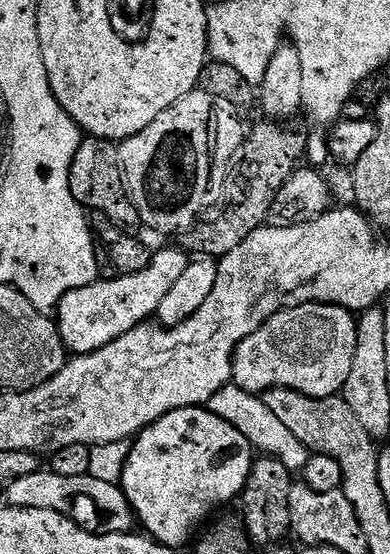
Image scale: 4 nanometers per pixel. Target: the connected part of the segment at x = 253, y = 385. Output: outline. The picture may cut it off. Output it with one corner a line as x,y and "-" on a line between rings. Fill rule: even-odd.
306,302
300,306
289,306
286,310
277,312
253,336
245,336
241,344
235,349
235,357
231,360
231,377
234,385
240,386
245,392
262,396
267,390
273,388
289,388
293,392
301,392
310,398
333,398
342,391
345,380
349,380
349,372
353,369
353,354
357,352
357,318
352,311
347,310
344,306
334,306
324,302

